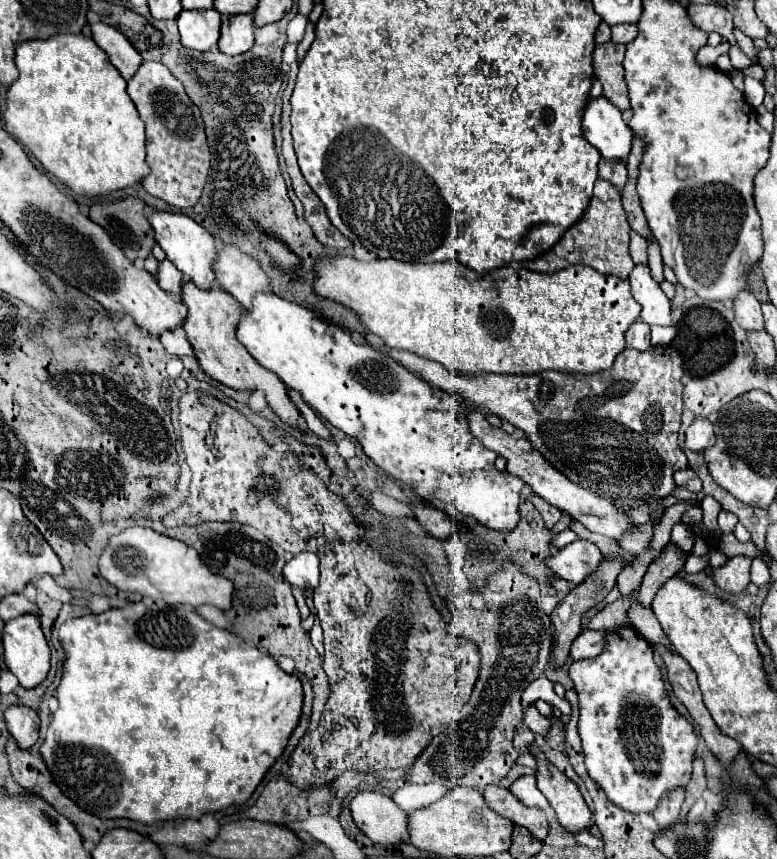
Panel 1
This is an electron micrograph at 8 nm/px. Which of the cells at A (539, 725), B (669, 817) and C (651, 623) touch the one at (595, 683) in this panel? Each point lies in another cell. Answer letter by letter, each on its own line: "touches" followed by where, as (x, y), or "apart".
A: apart
B: touches (666, 795)
C: touches (640, 633)

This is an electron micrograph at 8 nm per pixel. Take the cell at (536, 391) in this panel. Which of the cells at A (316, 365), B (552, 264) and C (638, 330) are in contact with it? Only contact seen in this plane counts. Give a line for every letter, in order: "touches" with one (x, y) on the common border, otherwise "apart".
A: touches (418, 376)
B: apart
C: touches (638, 349)

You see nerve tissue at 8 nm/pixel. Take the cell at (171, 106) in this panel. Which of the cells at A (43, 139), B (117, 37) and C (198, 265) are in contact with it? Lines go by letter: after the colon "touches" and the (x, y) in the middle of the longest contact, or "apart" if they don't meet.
A: touches (144, 129)
B: touches (135, 72)
C: touches (176, 209)

